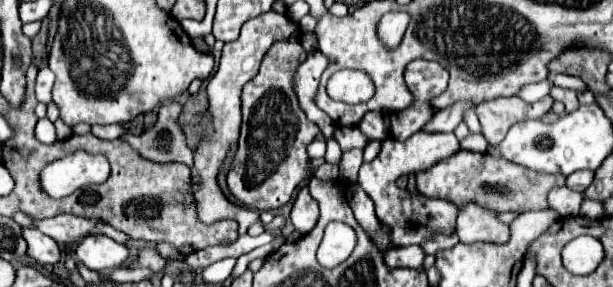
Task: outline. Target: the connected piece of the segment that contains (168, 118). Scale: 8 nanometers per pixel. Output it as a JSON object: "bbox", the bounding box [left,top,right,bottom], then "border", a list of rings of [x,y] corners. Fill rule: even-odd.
{"bbox":[127,100,193,166],"border":[[[165,100],[159,108],[159,124],[155,124],[141,136],[131,136],[127,140],[147,160],[153,160],[153,162],[179,160],[191,166],[193,152],[187,148],[185,136],[179,124],[175,124],[181,110],[183,110],[183,104],[179,104],[177,100]]]}

